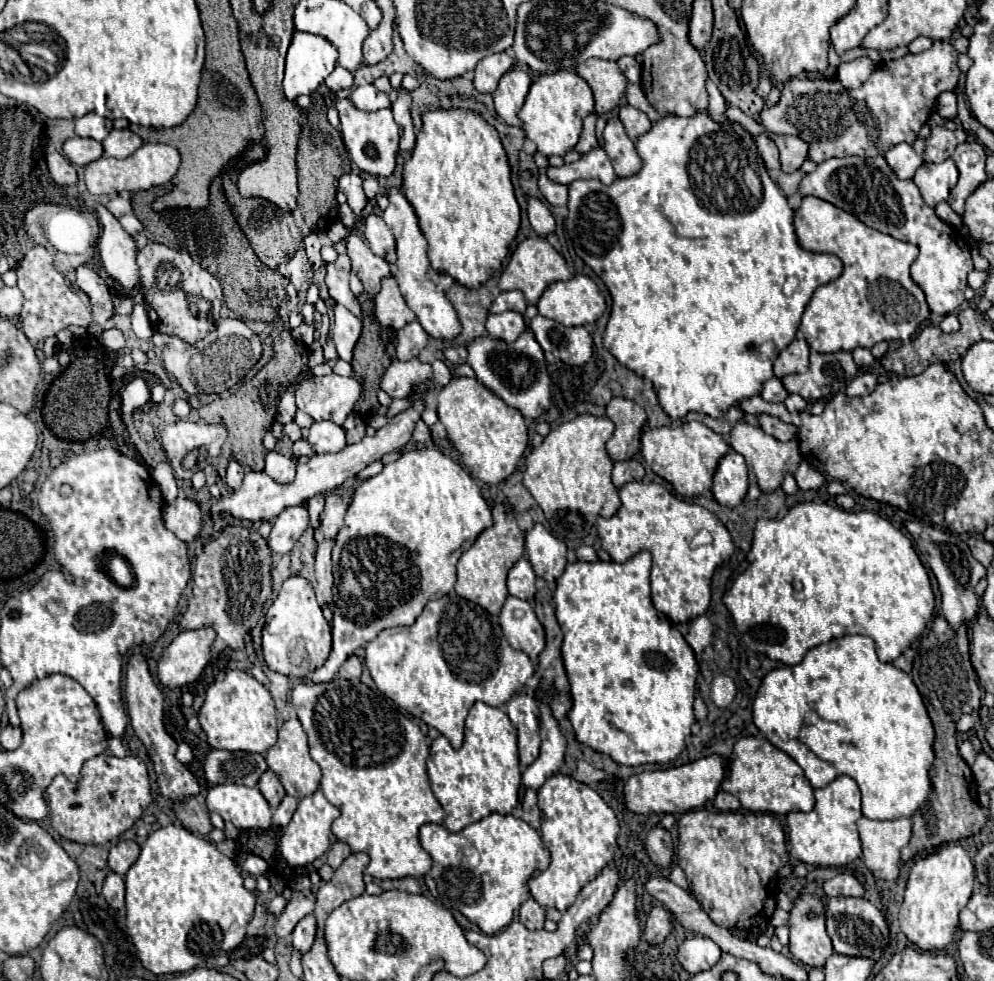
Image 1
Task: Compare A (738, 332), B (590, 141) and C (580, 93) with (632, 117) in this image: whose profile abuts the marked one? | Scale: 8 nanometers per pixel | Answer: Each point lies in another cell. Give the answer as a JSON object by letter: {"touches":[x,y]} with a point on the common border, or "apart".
{"A":{"touches":[644,132]},"B":"apart","C":"apart"}

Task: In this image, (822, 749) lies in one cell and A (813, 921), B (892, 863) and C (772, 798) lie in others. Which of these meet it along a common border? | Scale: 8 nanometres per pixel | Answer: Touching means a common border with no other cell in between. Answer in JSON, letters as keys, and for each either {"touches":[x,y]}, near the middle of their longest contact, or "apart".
{"A":"apart","B":{"touches":[885,820]},"C":{"touches":[791,758]}}

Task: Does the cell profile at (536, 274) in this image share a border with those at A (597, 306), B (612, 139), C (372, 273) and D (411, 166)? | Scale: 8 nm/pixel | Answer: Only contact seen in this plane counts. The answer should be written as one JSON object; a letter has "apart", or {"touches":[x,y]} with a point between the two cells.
{"A":{"touches":[549,284]},"B":"apart","C":"apart","D":{"touches":[504,263]}}

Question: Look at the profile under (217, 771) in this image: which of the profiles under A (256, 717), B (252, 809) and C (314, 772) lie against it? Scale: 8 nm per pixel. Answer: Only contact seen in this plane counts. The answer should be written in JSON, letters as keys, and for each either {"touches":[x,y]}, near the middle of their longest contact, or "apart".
{"A":{"touches":[238,750]},"B":{"touches":[234,782]},"C":{"touches":[265,762]}}

